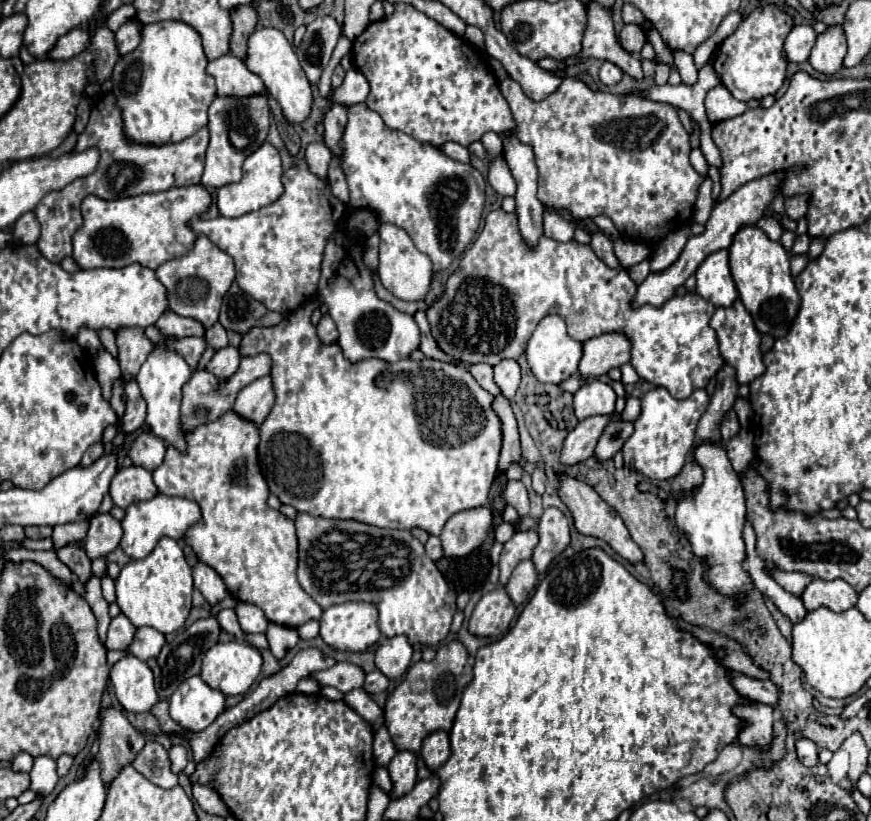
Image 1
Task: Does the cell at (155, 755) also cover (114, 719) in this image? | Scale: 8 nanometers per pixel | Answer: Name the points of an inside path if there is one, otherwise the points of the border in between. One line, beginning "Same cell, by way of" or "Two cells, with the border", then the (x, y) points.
Two cells, with the border (130, 765), (130, 762), (134, 760), (134, 758), (138, 755), (138, 752), (142, 751), (142, 748), (144, 748), (144, 744), (147, 742), (147, 740)

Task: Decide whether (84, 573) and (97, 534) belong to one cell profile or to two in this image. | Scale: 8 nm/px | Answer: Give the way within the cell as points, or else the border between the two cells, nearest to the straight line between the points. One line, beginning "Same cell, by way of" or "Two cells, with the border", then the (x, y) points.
Two cells, with the border (84, 541), (84, 550), (86, 551), (86, 554), (90, 557), (90, 560), (92, 561)

